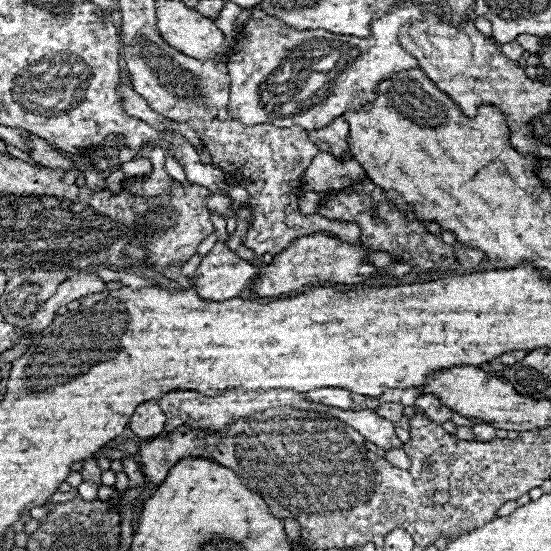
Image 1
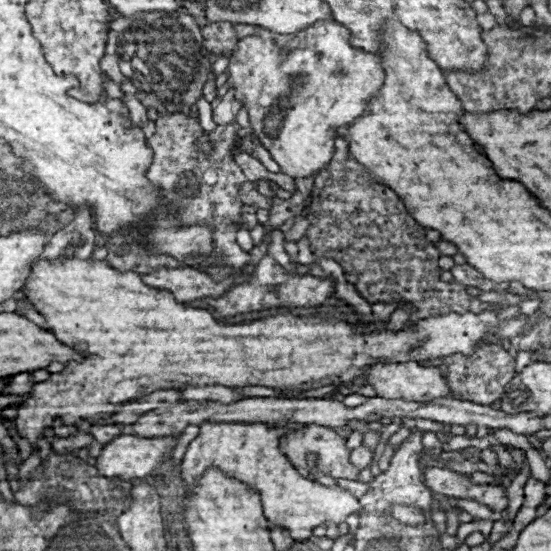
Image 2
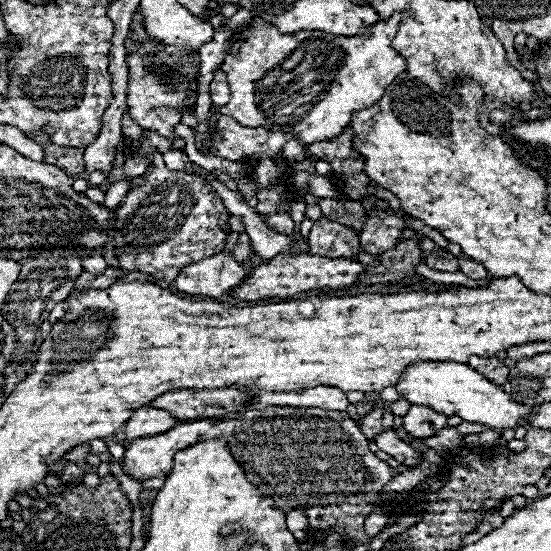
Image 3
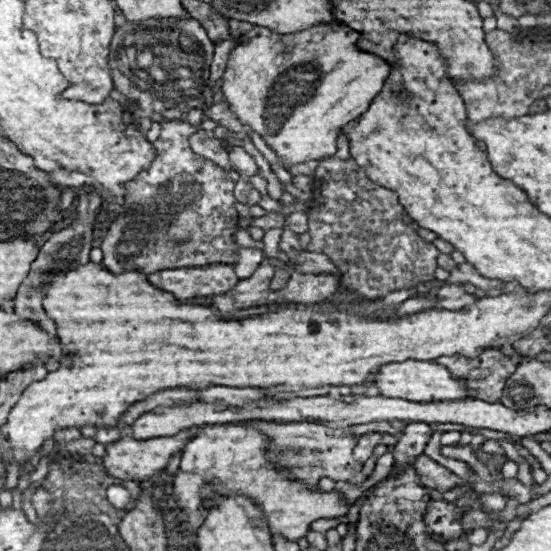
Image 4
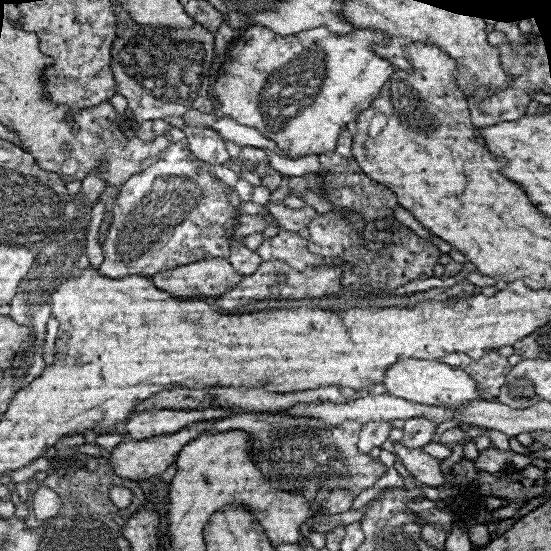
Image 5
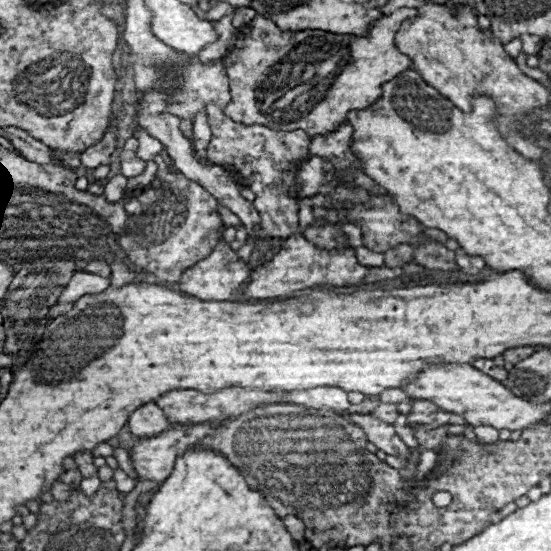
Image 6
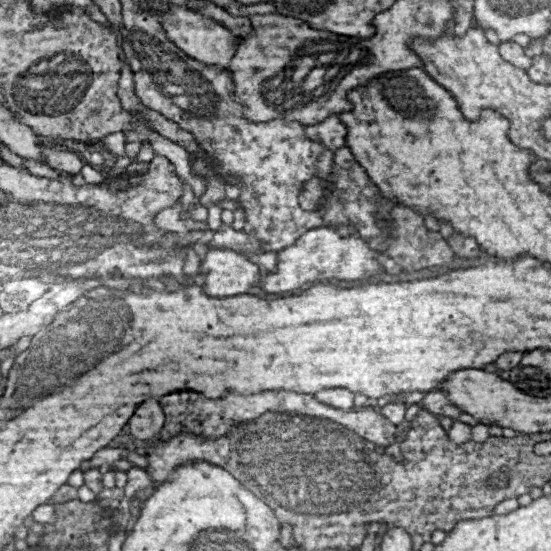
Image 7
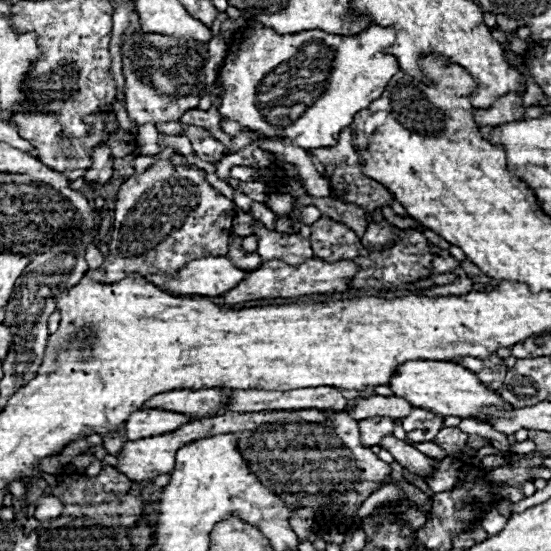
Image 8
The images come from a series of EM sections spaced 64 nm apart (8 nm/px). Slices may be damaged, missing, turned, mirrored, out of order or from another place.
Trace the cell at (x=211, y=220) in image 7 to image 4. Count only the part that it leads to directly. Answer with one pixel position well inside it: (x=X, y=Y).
(x=218, y=279)

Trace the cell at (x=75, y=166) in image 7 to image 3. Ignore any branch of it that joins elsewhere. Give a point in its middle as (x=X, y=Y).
(x=12, y=137)

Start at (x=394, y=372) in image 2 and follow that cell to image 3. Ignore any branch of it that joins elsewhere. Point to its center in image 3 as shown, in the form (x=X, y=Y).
(x=451, y=388)

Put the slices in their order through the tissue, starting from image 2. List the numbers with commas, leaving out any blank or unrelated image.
2, 4, 5, 8, 3, 6, 1, 7

